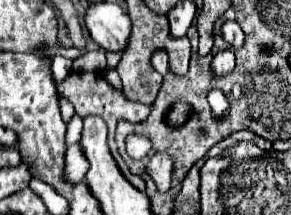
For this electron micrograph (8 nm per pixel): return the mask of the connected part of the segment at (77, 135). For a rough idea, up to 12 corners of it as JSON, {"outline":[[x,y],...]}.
{"outline":[[75,114],[65,132],[67,147],[79,142],[83,120]]}

